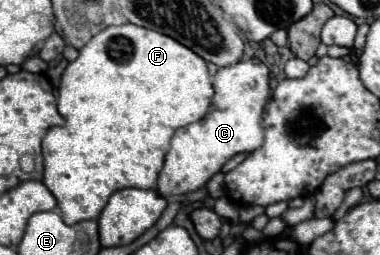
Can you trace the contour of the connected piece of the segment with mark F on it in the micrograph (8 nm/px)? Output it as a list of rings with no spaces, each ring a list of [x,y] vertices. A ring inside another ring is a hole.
[[[120,24],[120,26],[108,26],[104,30],[100,30],[82,50],[80,56],[70,62],[62,74],[62,82],[60,82],[60,94],[58,94],[58,112],[62,114],[62,118],[66,120],[64,126],[56,126],[50,128],[46,132],[46,136],[42,138],[42,154],[44,154],[44,184],[46,188],[54,194],[54,198],[58,200],[58,208],[62,212],[62,218],[66,224],[76,224],[80,220],[92,220],[98,218],[100,212],[104,210],[110,194],[114,194],[116,190],[122,188],[154,188],[158,174],[162,170],[164,164],[164,156],[168,152],[170,146],[170,138],[174,136],[174,132],[182,126],[188,126],[192,122],[198,122],[204,118],[204,114],[208,112],[210,100],[214,96],[214,88],[210,82],[210,74],[206,68],[206,62],[194,54],[190,48],[182,46],[180,42],[176,42],[170,36],[164,36],[160,32],[136,26],[136,24]]]

